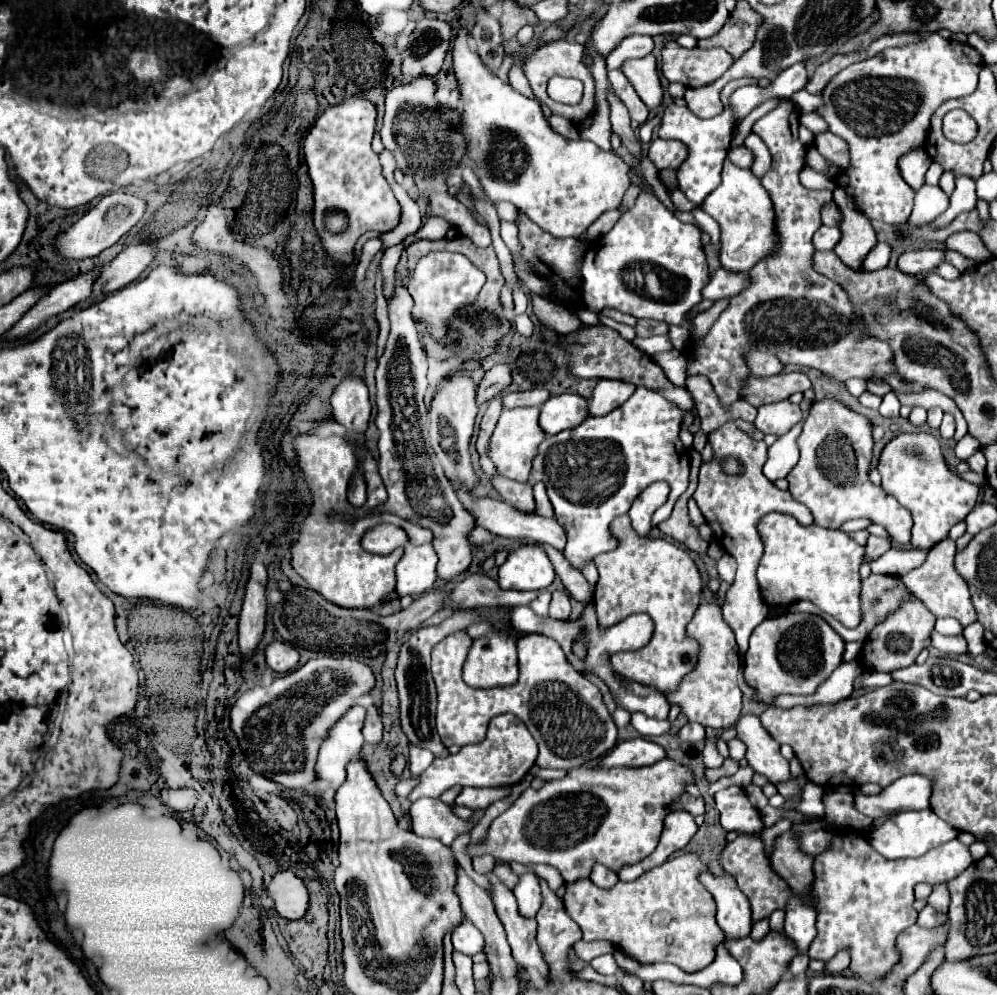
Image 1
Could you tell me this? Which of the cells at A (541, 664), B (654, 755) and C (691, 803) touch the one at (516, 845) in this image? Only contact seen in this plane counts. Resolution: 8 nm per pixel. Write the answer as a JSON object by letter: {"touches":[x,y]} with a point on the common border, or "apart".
{"A":{"touches":[582,765]},"B":{"touches":[630,766]},"C":{"touches":[671,800]}}

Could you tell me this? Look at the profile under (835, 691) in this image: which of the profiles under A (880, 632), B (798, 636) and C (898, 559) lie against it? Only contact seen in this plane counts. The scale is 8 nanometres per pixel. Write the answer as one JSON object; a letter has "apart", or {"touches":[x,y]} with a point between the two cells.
{"A":{"touches":[859,664]},"B":{"touches":[810,693]},"C":"apart"}

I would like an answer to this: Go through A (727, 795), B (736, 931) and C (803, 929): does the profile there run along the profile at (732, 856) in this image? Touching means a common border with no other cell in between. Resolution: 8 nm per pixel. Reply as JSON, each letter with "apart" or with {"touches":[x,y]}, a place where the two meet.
{"A":{"touches":[750,832]},"B":{"touches":[742,892]},"C":{"touches":[790,900]}}

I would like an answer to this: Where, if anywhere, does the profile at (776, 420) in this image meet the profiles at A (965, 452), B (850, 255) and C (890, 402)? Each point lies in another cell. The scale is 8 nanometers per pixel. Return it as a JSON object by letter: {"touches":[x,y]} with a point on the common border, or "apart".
{"A":"apart","B":"apart","C":"apart"}

